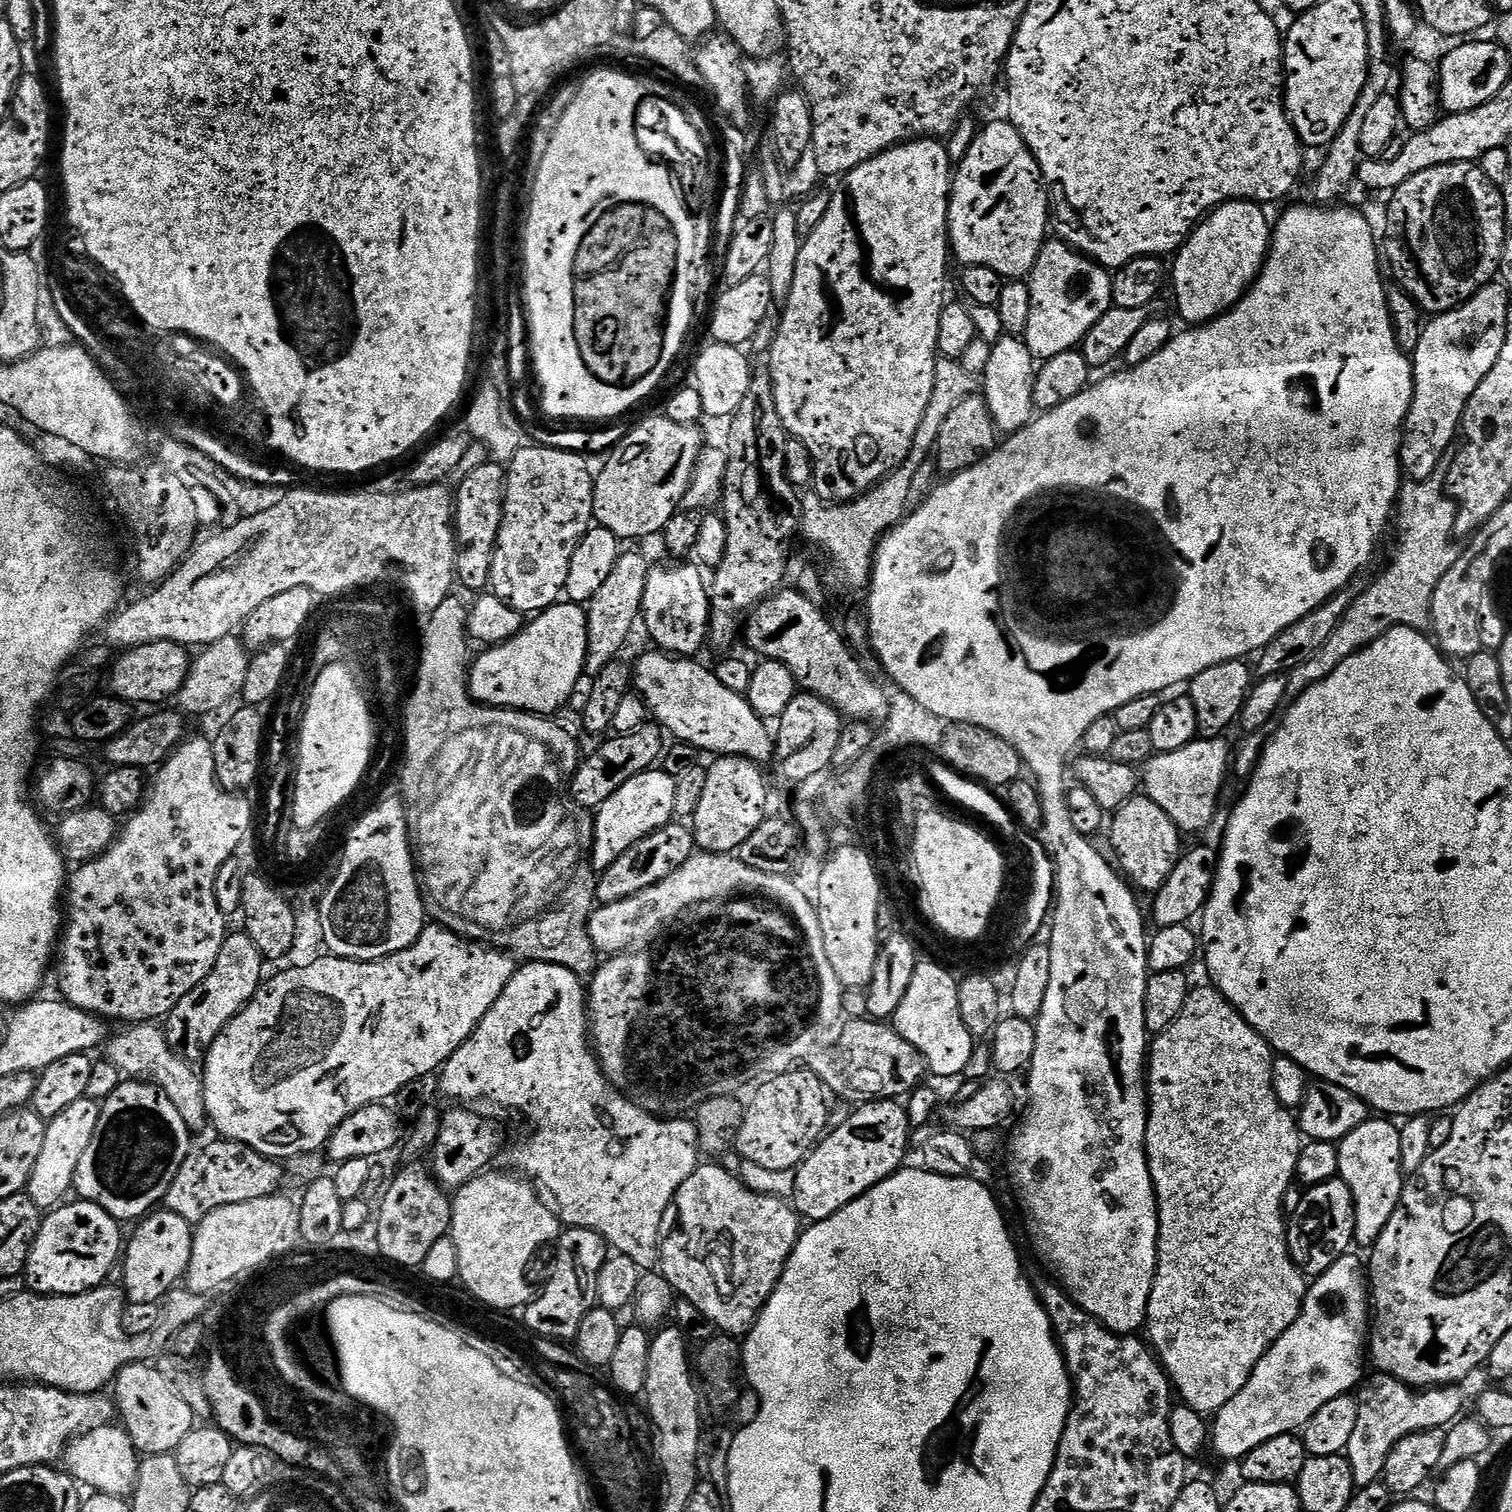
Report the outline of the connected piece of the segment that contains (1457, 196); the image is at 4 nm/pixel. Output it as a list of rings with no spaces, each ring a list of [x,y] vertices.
[[[1463,160],[1457,164],[1447,164],[1446,166],[1434,166],[1434,170],[1422,170],[1422,174],[1414,174],[1414,178],[1406,178],[1402,186],[1398,186],[1395,192],[1391,193],[1388,204],[1388,225],[1382,232],[1382,256],[1386,261],[1386,268],[1392,271],[1392,276],[1397,280],[1399,291],[1406,293],[1424,314],[1439,314],[1454,310],[1460,304],[1465,304],[1469,298],[1478,290],[1482,290],[1486,285],[1493,283],[1497,279],[1500,271],[1500,261],[1504,259],[1504,192],[1480,168],[1479,163]]]

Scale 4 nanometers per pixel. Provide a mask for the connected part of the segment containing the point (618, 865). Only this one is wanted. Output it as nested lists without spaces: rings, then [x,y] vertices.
[[[673,822],[654,830],[654,834],[634,842],[634,846],[630,846],[622,858],[599,873],[596,881],[597,901],[600,904],[613,904],[616,900],[625,900],[662,882],[662,878],[670,875],[675,865],[686,862],[696,851],[696,837],[687,823]]]

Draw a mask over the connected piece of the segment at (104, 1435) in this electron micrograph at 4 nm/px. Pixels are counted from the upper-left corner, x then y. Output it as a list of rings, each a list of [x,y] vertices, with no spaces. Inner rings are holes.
[[[105,1426],[94,1428],[77,1436],[66,1449],[67,1471],[73,1480],[93,1493],[101,1492],[111,1496],[131,1497],[136,1489],[136,1477],[139,1474],[141,1461],[138,1459],[136,1447],[123,1427]]]

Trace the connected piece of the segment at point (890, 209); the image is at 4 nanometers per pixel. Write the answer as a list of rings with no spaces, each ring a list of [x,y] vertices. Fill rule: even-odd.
[[[921,138],[918,140],[909,140],[905,143],[896,145],[895,148],[887,148],[887,150],[876,156],[872,160],[868,160],[865,164],[859,164],[856,169],[847,173],[839,181],[840,189],[831,193],[829,209],[826,210],[825,216],[818,226],[813,228],[813,232],[803,237],[800,253],[796,256],[796,265],[792,268],[792,285],[788,288],[788,301],[784,304],[784,313],[780,316],[780,325],[776,328],[776,337],[772,340],[772,349],[768,352],[768,373],[767,379],[772,385],[772,393],[774,394],[774,402],[778,410],[778,418],[782,418],[782,426],[787,430],[791,439],[802,442],[802,446],[806,446],[806,450],[812,455],[812,467],[814,469],[814,491],[825,502],[832,504],[846,504],[849,501],[856,500],[864,493],[871,491],[885,476],[890,475],[897,467],[899,467],[907,455],[910,454],[911,443],[914,442],[914,436],[918,431],[918,426],[922,423],[923,415],[930,403],[930,396],[936,390],[934,388],[935,380],[935,364],[938,357],[936,351],[936,343],[938,342],[938,318],[942,314],[946,303],[944,297],[944,283],[948,280],[948,260],[950,261],[950,245],[948,242],[948,195],[952,192],[952,178],[954,175],[954,165],[950,162],[950,158],[946,154],[944,144],[936,138]]]

